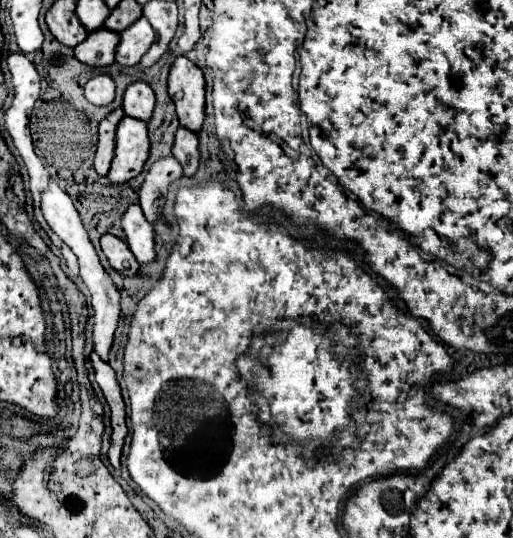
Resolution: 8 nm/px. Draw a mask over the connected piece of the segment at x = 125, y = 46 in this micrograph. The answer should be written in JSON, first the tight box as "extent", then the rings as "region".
{"extent":[116,16,156,66],"region":[[[142,16],[132,26],[128,26],[124,32],[120,32],[120,44],[116,50],[116,64],[120,66],[134,66],[140,62],[144,52],[152,46],[156,34],[150,26],[150,22]]]}

